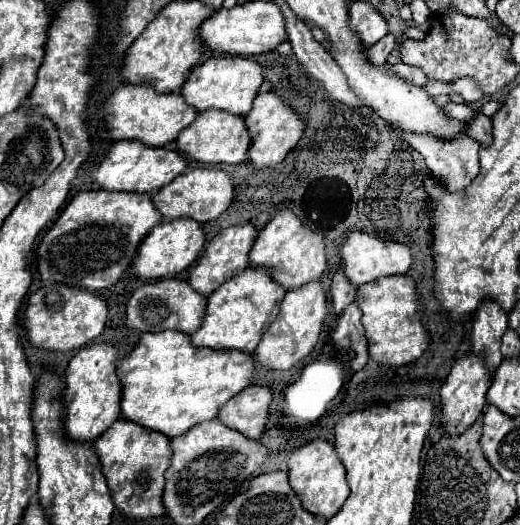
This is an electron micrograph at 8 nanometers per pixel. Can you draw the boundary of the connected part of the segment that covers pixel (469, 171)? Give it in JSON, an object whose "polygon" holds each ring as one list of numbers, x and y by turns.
{"polygon":[[394,130,398,136,402,136,414,150,418,150,424,160,426,160,426,166,428,170,436,176,436,180,448,190,448,192,460,192,464,188,470,186,472,178,476,178,480,166,478,166,478,150,480,150,480,144,476,140,472,140,470,136,464,136,464,138,458,138,456,142,442,142,430,134,406,134,406,132,400,132,400,130]]}

